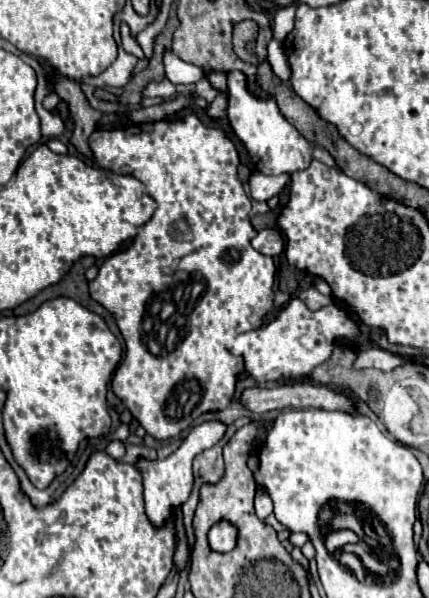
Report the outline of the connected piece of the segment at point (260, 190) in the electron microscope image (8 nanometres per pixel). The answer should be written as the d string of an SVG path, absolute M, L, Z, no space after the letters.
M254 170L250 174L248 186L250 186L250 196L258 202L266 202L268 198L280 194L284 190L284 186L288 184L288 174L280 174L280 176L266 176L258 170Z

